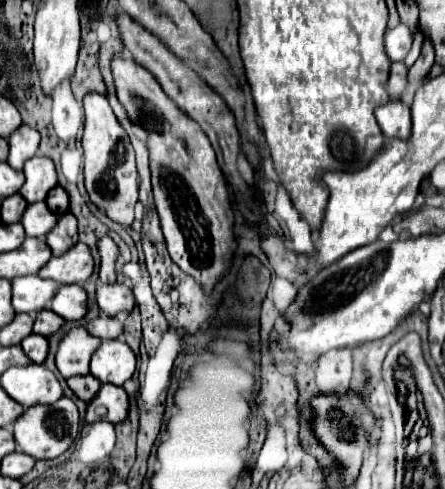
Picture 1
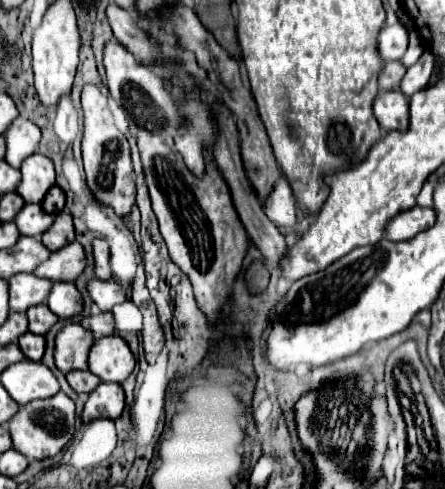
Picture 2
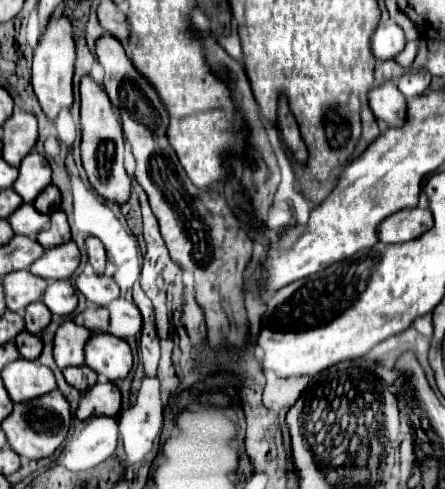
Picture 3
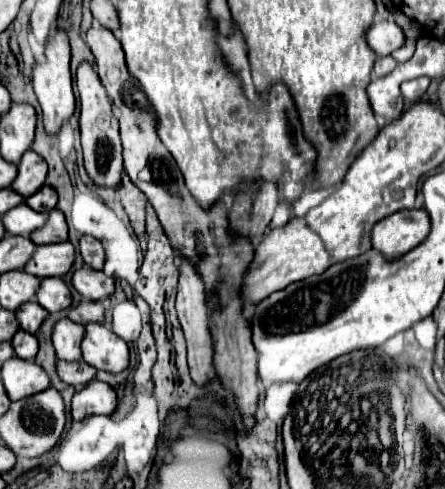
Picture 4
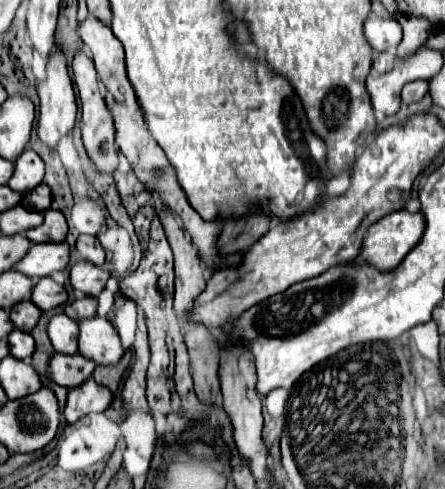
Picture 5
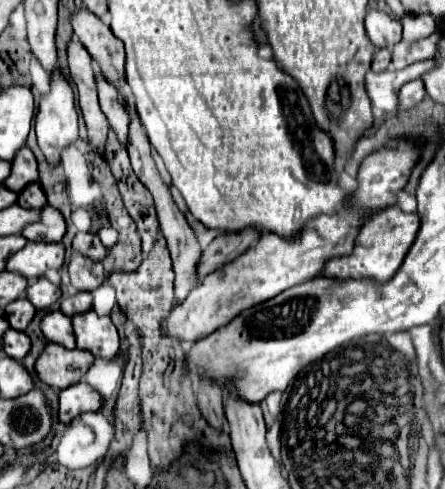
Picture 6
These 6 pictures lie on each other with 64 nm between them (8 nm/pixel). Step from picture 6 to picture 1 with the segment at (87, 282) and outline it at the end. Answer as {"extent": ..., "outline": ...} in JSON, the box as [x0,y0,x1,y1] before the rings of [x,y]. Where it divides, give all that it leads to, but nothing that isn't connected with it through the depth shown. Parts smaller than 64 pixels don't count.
{"extent":[96,284,134,316],"outline":[[[98,284],[96,286],[96,300],[106,316],[116,316],[120,310],[134,308],[134,294],[130,288],[122,284]]]}

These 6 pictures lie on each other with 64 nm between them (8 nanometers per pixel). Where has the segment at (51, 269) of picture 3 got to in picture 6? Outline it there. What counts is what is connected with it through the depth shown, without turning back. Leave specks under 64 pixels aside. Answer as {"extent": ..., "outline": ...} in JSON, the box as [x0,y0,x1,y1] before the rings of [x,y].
{"extent":[6,242,64,280],"outline":[[[28,242],[20,252],[8,258],[6,270],[18,272],[28,280],[42,276],[50,268],[60,268],[64,264],[64,244],[48,242]]]}

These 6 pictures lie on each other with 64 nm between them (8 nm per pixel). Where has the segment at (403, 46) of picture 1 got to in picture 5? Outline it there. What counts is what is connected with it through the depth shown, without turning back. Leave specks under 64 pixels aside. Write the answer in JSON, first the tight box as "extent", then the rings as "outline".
{"extent":[364,14,402,52],"outline":[[[370,14],[364,24],[364,36],[378,52],[394,50],[402,40],[402,26],[394,18],[382,18]]]}

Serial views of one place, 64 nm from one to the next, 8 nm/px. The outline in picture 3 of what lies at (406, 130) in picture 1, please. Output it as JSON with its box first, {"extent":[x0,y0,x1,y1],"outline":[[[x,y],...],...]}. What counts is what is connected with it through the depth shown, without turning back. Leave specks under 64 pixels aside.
{"extent":[368,80,406,132],"outline":[[[398,80],[378,84],[368,94],[370,108],[383,132],[386,128],[400,127],[406,120],[406,98],[398,92]]]}

